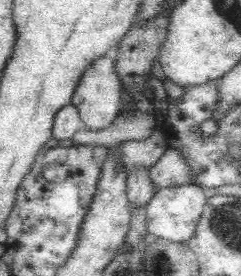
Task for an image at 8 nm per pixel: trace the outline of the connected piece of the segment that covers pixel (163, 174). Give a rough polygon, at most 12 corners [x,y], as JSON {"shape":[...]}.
{"shape":[[169,147],[148,170],[156,189],[191,184]]}

